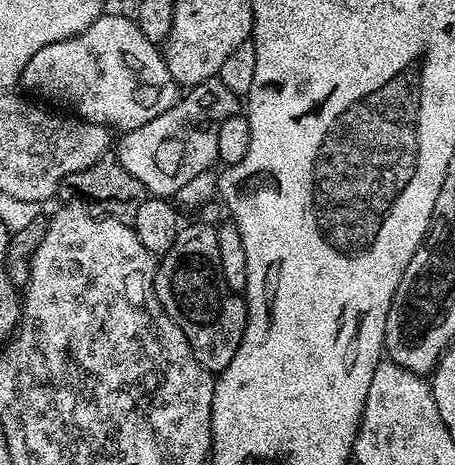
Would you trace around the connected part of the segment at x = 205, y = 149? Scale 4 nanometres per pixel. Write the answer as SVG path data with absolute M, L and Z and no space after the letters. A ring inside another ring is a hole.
M218 76L198 83L197 86L184 92L175 106L167 109L145 126L124 132L120 136L122 139L119 149L115 152L119 163L123 168L128 169L133 177L137 177L141 181L150 196L166 199L178 196L180 189L184 188L189 181L202 172L210 170L218 162L218 134L224 121L238 114L237 103L239 103L239 97L225 88Z

